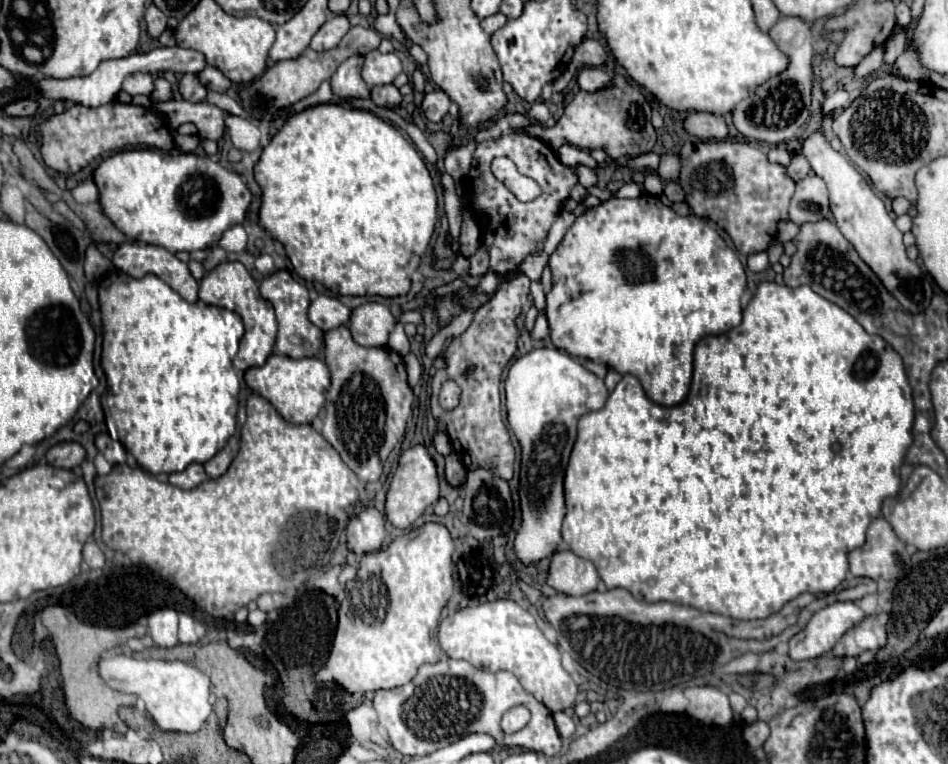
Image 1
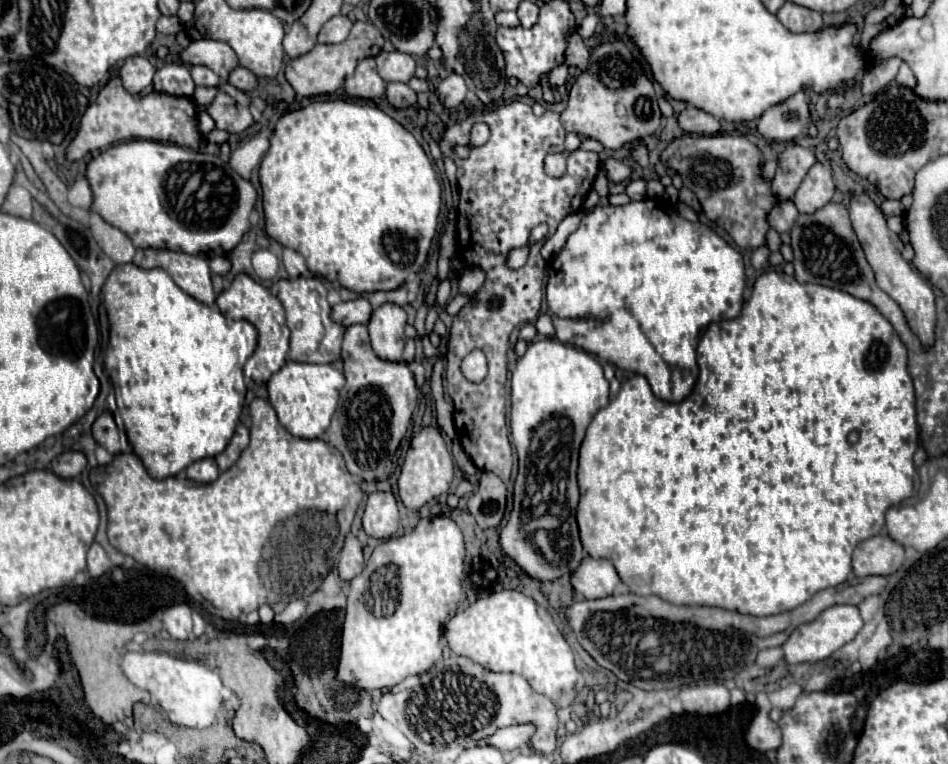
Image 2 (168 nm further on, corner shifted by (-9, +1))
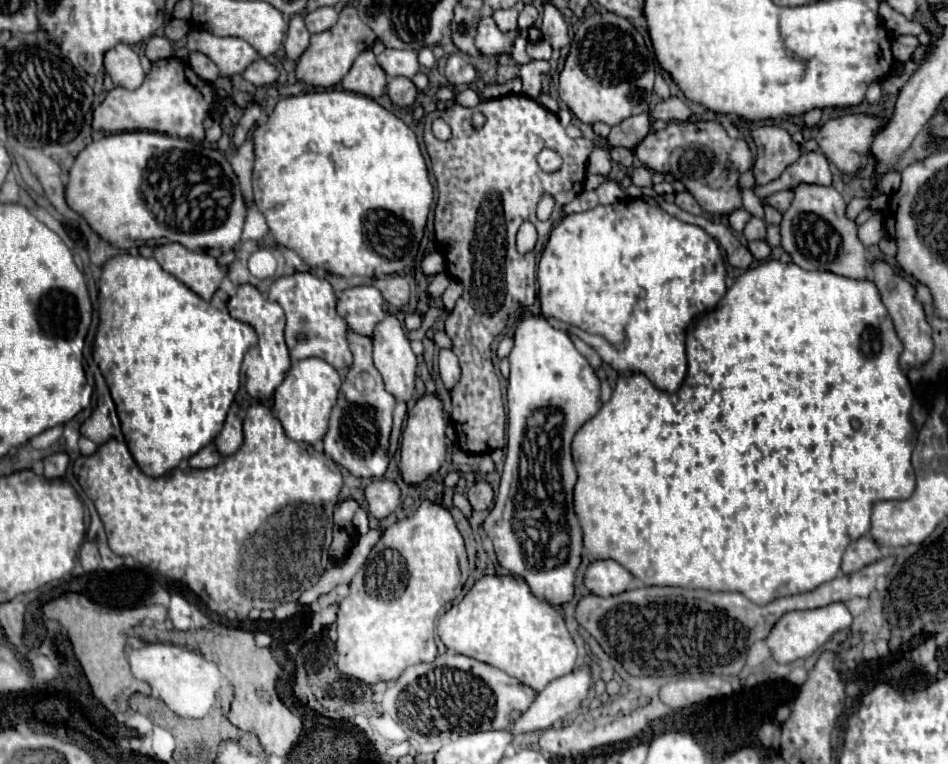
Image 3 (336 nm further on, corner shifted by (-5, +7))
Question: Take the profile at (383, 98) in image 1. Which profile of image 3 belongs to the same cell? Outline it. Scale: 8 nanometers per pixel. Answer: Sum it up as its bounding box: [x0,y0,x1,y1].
[388,76,416,106]

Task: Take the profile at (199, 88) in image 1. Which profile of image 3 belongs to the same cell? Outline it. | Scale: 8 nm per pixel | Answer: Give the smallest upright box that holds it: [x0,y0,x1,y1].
[188,52,220,82]

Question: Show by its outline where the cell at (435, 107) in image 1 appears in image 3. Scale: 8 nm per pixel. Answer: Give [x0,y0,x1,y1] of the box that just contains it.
[444,52,476,86]

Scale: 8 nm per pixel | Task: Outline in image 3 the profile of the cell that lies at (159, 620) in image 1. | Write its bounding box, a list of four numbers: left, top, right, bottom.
[168,594,192,630]

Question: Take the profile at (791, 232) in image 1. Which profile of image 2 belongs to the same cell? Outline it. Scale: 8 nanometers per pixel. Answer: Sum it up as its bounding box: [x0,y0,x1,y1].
[768,200,798,234]

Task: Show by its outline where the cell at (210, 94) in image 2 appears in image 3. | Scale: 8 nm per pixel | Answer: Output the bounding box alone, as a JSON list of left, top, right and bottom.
[184,30,260,78]

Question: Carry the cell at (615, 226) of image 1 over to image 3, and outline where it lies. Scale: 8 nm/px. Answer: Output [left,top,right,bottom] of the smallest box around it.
[538,200,726,392]

